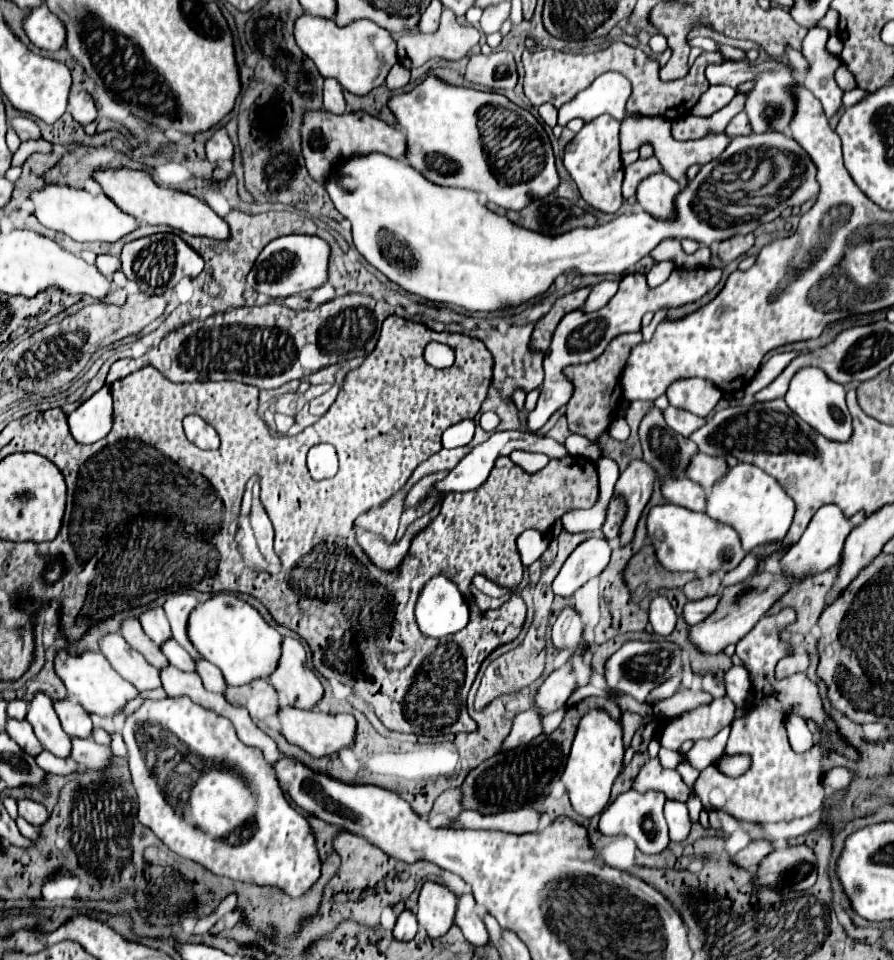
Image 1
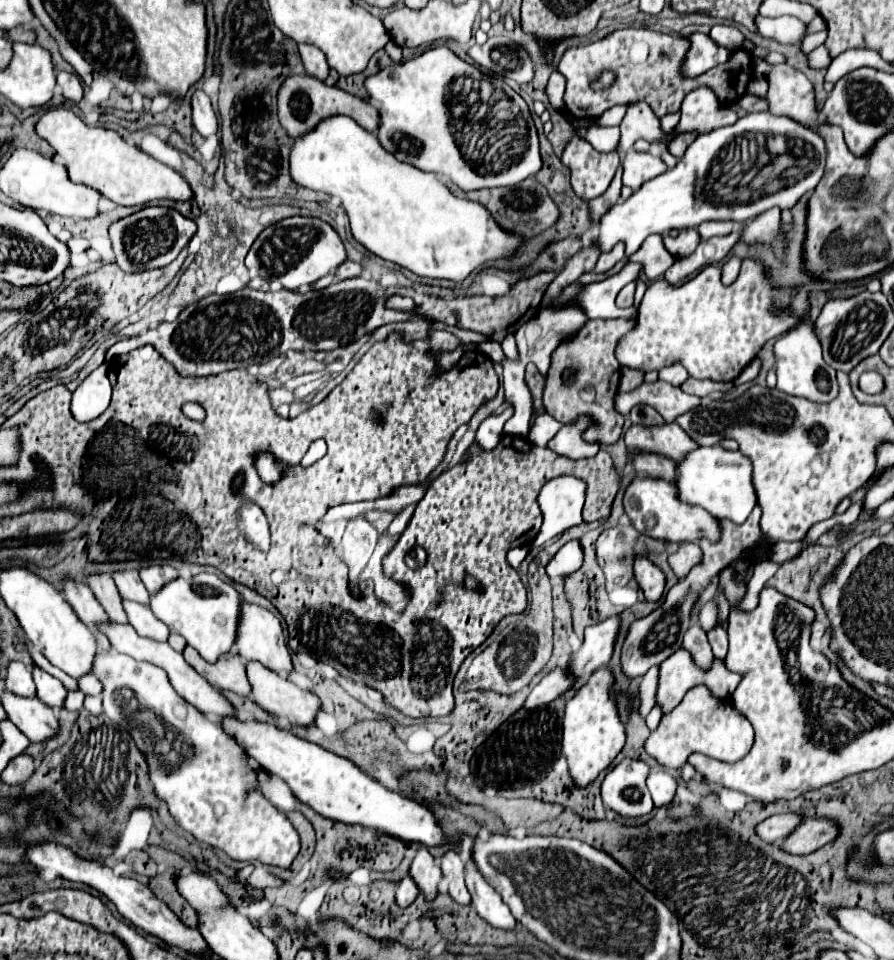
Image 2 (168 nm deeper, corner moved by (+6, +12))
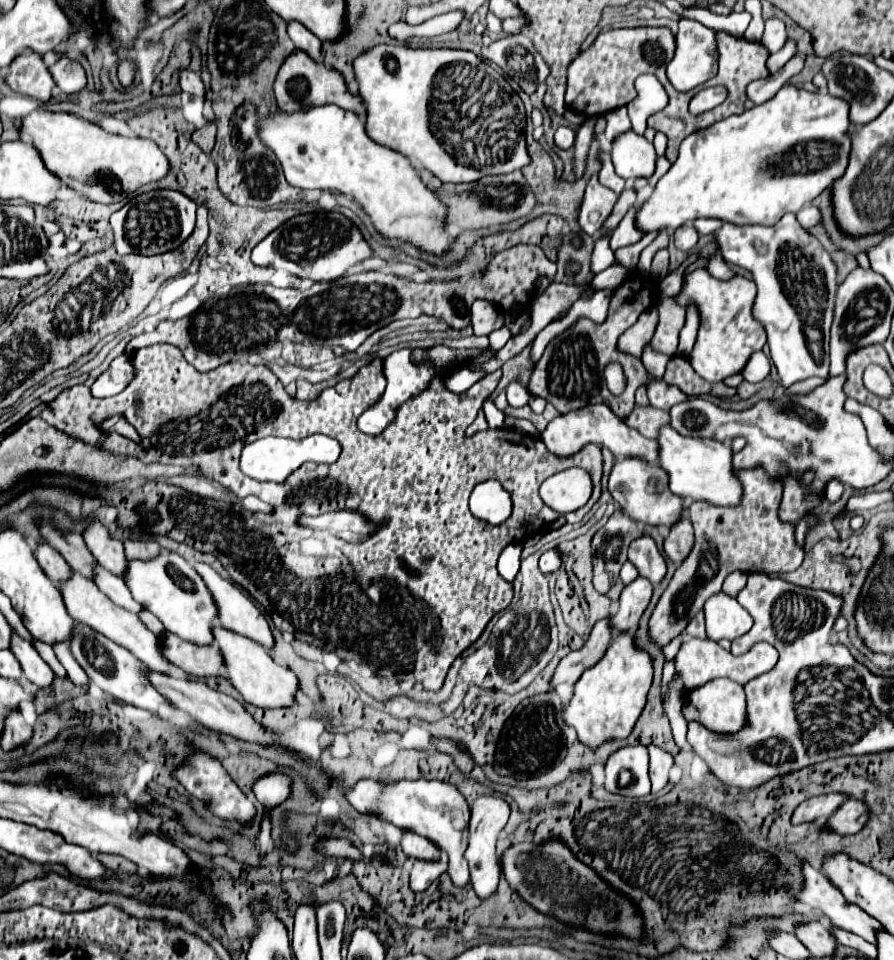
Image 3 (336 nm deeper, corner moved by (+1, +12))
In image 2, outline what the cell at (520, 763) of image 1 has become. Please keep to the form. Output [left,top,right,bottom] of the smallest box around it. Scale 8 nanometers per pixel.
[470,692,568,790]

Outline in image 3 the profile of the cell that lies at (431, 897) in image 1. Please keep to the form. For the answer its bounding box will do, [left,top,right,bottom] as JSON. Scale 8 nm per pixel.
[401,832,441,860]

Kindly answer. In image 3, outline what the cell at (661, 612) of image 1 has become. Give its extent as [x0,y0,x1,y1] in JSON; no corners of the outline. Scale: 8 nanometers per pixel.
[629,536,667,584]

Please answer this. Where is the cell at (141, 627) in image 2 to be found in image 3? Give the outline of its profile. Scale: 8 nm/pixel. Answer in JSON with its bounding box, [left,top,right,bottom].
[93,564,141,614]

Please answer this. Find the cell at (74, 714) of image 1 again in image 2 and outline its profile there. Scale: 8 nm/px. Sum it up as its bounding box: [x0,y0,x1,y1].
[32,666,68,710]

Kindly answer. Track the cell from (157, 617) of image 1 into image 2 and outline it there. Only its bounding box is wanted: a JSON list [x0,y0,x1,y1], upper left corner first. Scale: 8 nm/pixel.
[114,572,150,606]

